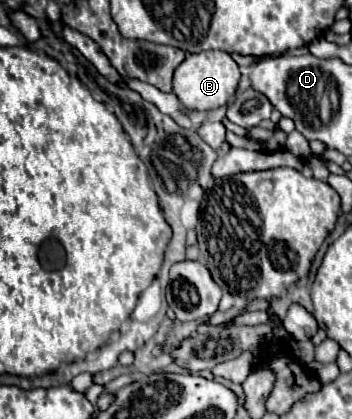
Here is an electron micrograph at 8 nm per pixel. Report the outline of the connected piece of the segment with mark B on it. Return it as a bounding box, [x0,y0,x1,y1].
[174,50,240,110]

